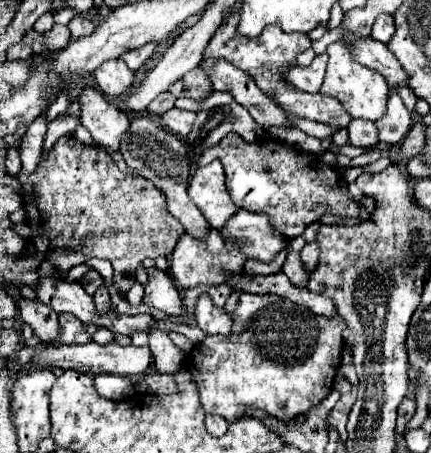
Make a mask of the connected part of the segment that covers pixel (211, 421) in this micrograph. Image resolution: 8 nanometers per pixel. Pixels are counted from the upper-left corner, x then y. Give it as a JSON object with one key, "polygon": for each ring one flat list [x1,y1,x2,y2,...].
{"polygon":[[206,415,206,429,208,429,212,435,220,437,220,435,226,433,228,423,226,423,224,417,218,417,218,415]]}

